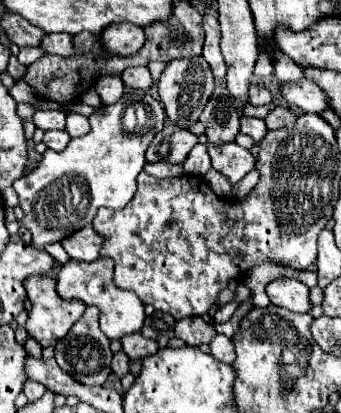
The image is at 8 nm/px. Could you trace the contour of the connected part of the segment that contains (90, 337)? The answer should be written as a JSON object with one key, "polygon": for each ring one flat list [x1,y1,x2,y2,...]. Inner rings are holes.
{"polygon":[[86,307,84,317,72,325,68,335,62,337,54,349,56,349,54,359,60,365,60,369,66,371,72,379,76,379,82,385,104,385,104,381,112,373,112,369,110,369,110,361,112,361,110,339,104,337,104,333,100,331,98,313,92,307]]}

